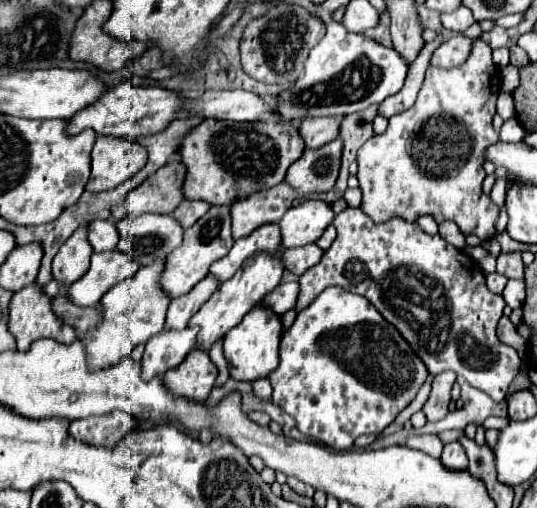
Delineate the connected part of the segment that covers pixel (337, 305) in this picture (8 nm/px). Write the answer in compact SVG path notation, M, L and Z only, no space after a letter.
M328 286L308 308L304 308L304 310L298 312L294 324L284 332L282 344L280 344L280 364L278 364L276 370L272 370L272 372L268 374L268 380L270 380L272 388L274 388L272 402L274 402L276 406L280 406L286 414L290 414L290 416L296 420L296 428L298 428L302 434L304 434L304 432L314 432L310 438L314 438L314 440L326 444L328 448L332 448L332 450L348 450L348 448L352 448L352 444L354 444L354 440L356 440L358 436L378 434L378 432L382 432L388 424L392 424L394 418L414 400L414 396L418 394L418 390L420 390L420 386L424 384L426 376L428 376L428 370L426 370L426 364L422 362L422 358L418 356L418 352L412 350L410 342L404 340L404 336L402 336L390 322L386 322L384 316L382 316L376 308L372 308L372 304L368 304L368 300L366 300L364 296L346 292L346 290L340 288L340 286Z

